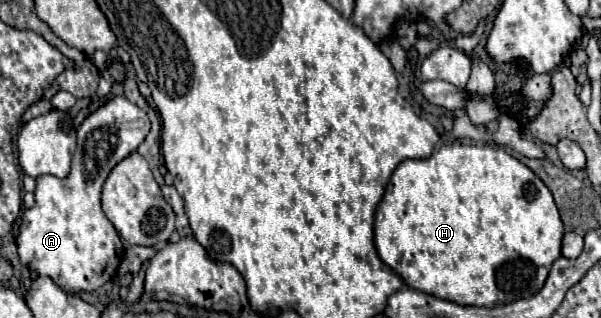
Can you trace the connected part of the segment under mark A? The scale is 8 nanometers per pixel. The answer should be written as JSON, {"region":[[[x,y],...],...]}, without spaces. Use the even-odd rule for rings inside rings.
{"region":[[[124,95],[112,97],[82,121],[82,125],[78,127],[78,145],[72,155],[72,171],[64,179],[52,175],[38,177],[36,191],[34,191],[36,203],[32,209],[26,209],[22,213],[16,245],[18,245],[20,263],[24,267],[38,273],[40,277],[50,277],[66,293],[78,293],[78,291],[90,293],[115,277],[124,247],[116,229],[102,213],[100,193],[112,167],[116,167],[132,151],[136,151],[138,145],[146,139],[148,131],[150,131],[148,115],[138,105],[132,105]]]}

